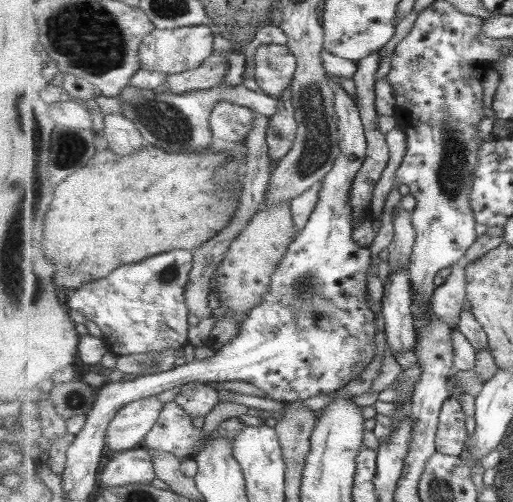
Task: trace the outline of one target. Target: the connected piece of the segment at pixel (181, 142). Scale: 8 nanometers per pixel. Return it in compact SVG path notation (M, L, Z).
M129 84L120 93L122 112L127 116L142 133L149 146L159 146L167 151L198 153L203 148L208 148L213 141L214 131L211 127L211 116L218 103L230 101L243 107L248 107L256 113L271 118L277 113L279 98L270 96L263 91L252 91L245 85L221 84L210 90L190 91L184 94L171 92L155 93L153 89L139 88Z

